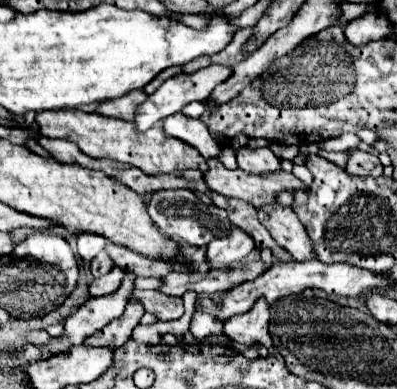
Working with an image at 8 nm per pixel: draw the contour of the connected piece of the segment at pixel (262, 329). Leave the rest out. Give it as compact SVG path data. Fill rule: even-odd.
M256 303L254 311L248 311L248 315L236 315L234 319L226 319L224 335L244 345L260 343L268 349L272 345L272 337L268 333L268 319L270 319L268 305Z

